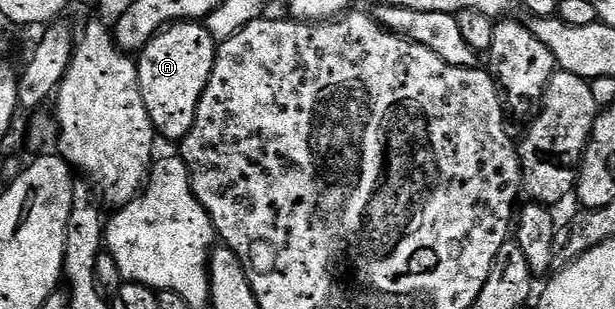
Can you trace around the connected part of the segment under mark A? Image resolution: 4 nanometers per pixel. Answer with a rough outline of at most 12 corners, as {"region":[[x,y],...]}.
{"region":[[175,22],[137,53],[144,110],[180,142],[196,122],[216,41]]}

